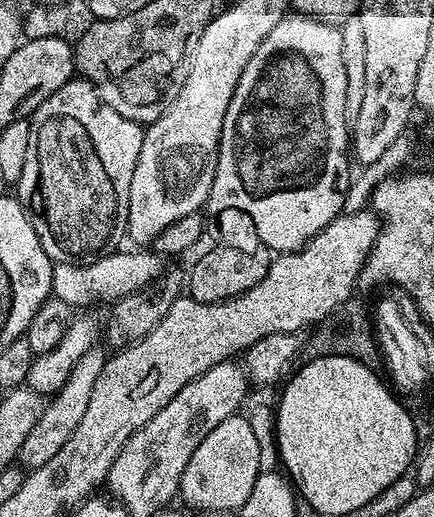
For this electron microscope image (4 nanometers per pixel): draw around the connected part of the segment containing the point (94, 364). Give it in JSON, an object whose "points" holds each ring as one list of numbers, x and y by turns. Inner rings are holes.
{"points":[[102,346,91,347,89,353,85,353,85,357,81,357,81,361,77,361,77,365,73,365,73,373,69,373,65,385,61,385,58,393,50,396,44,402,41,417,37,421,37,425,33,425,33,429,29,429,29,437,25,437,17,456,18,462,24,468,34,469,45,465,45,461,50,461,65,445,65,441,69,441,69,437,73,437,77,425,81,425,81,417,85,417,85,409,89,405,93,385,97,385,97,377,101,377,101,369,105,369,108,358,108,352]]}

